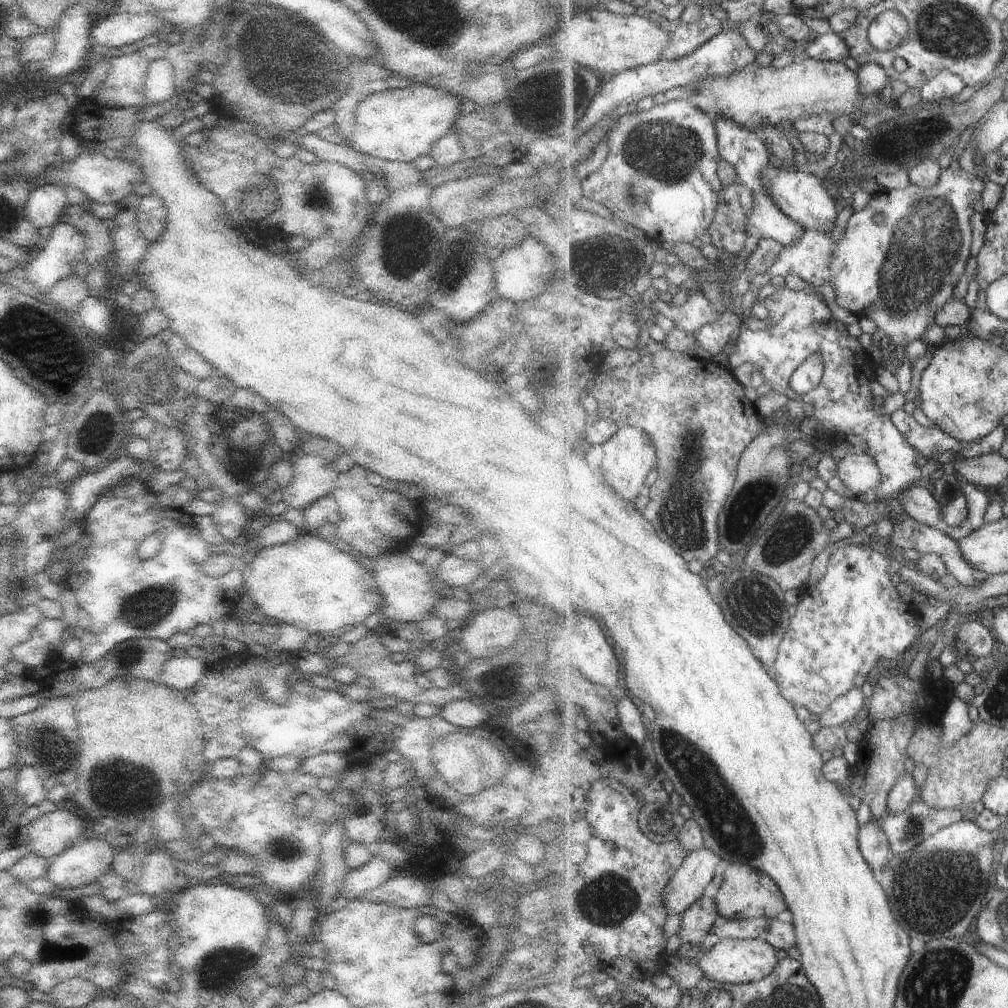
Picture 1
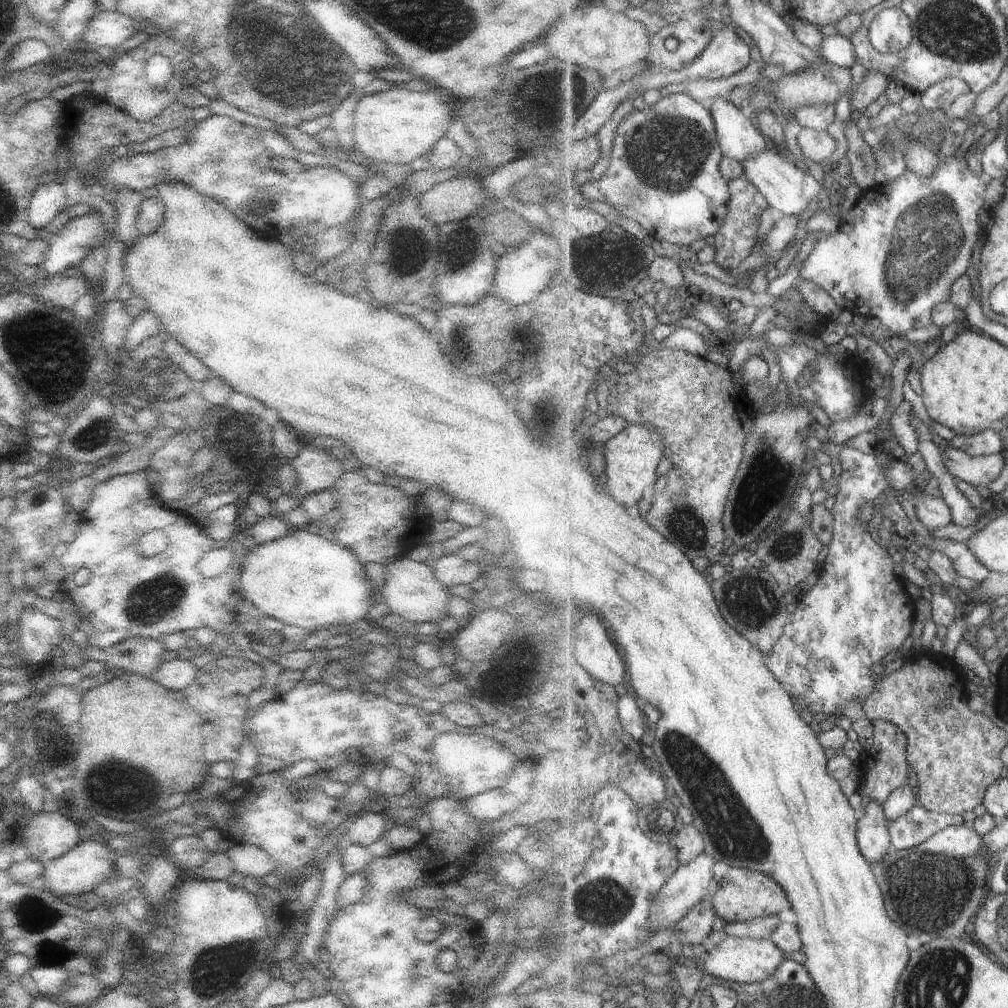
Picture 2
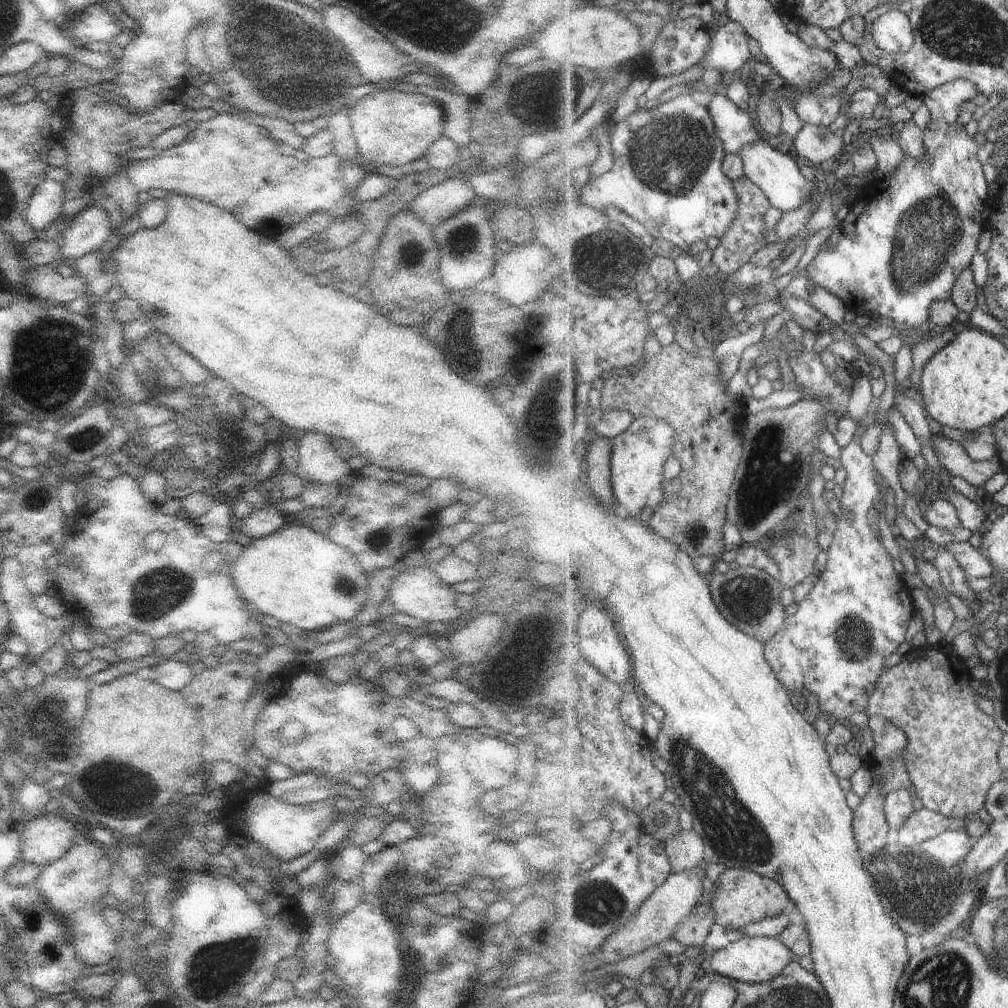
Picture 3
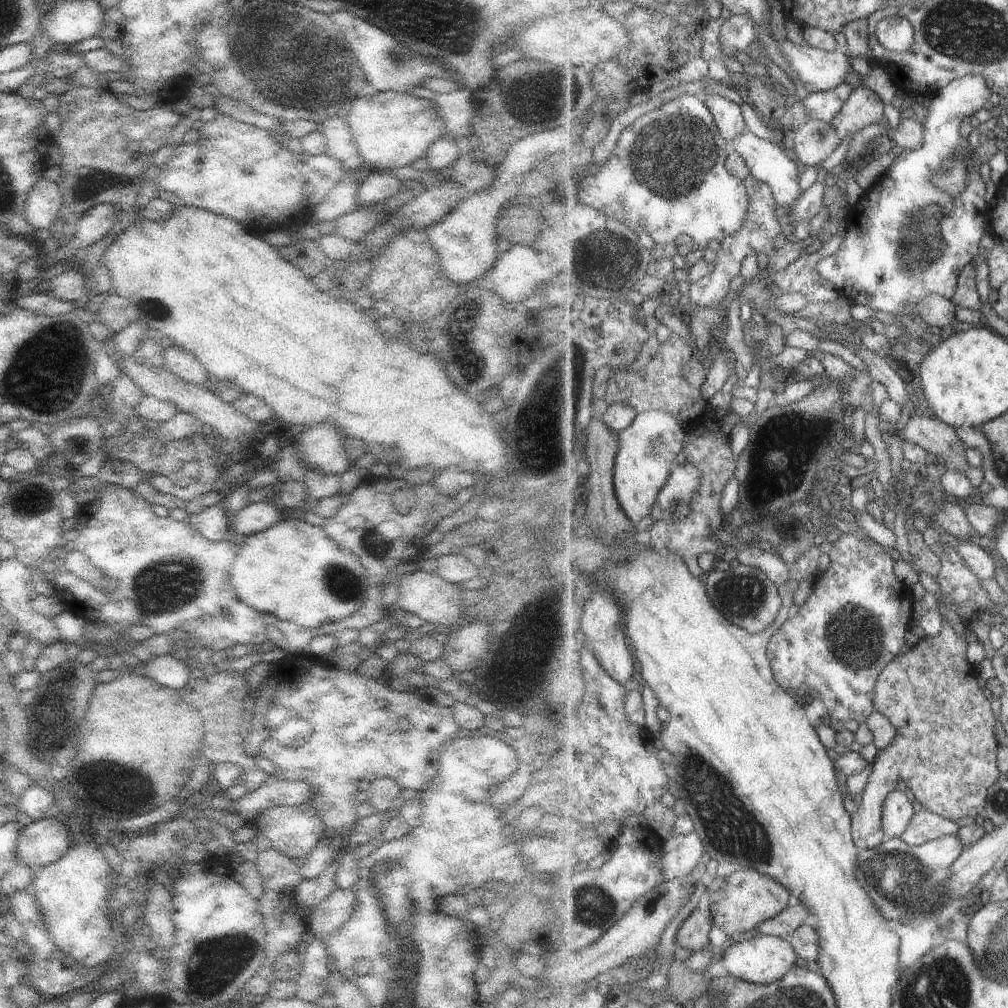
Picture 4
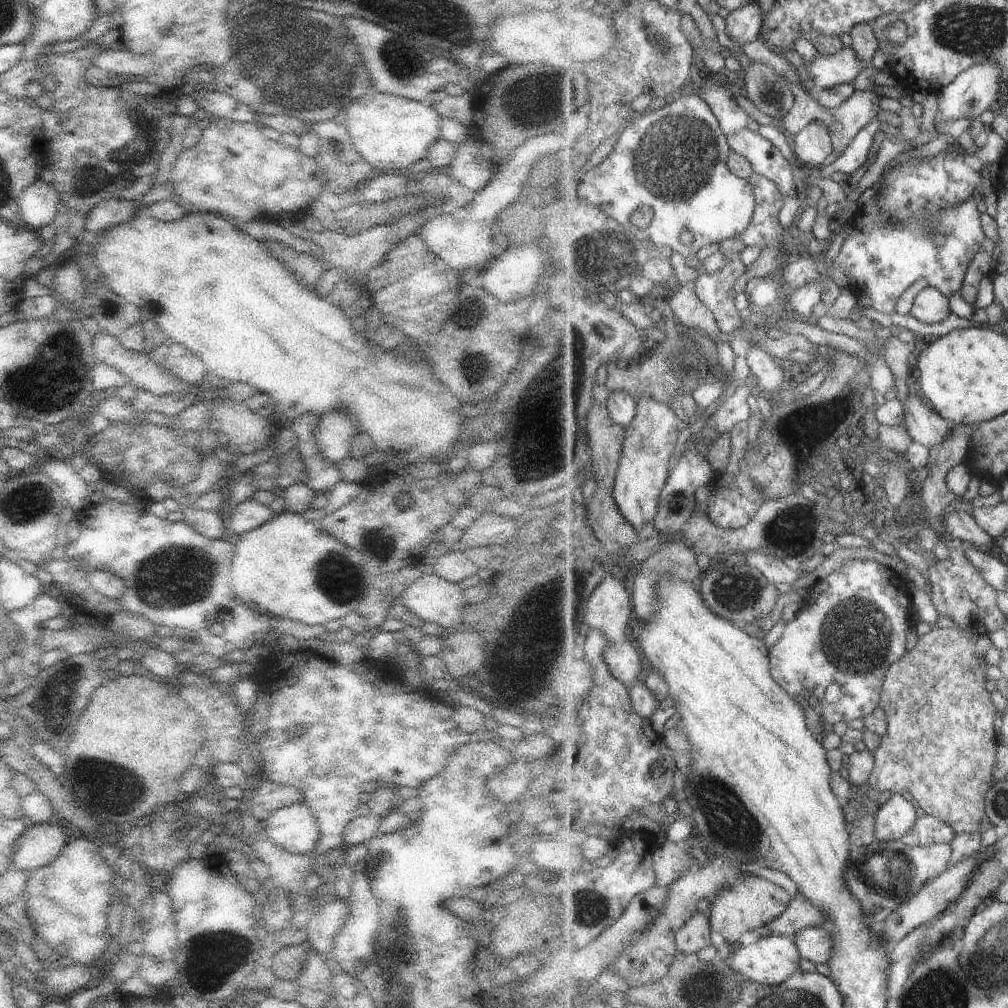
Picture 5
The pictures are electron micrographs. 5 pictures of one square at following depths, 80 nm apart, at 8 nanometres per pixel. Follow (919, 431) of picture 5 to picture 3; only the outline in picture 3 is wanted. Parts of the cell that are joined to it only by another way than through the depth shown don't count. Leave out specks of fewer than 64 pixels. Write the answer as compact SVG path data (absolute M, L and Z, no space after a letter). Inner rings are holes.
M942 432L932 436L932 448L937 456L940 466L951 477L961 477L969 481L973 486L983 486L993 474L1004 471L1004 466L999 456L976 461L972 459L961 441L955 441L943 435Z

